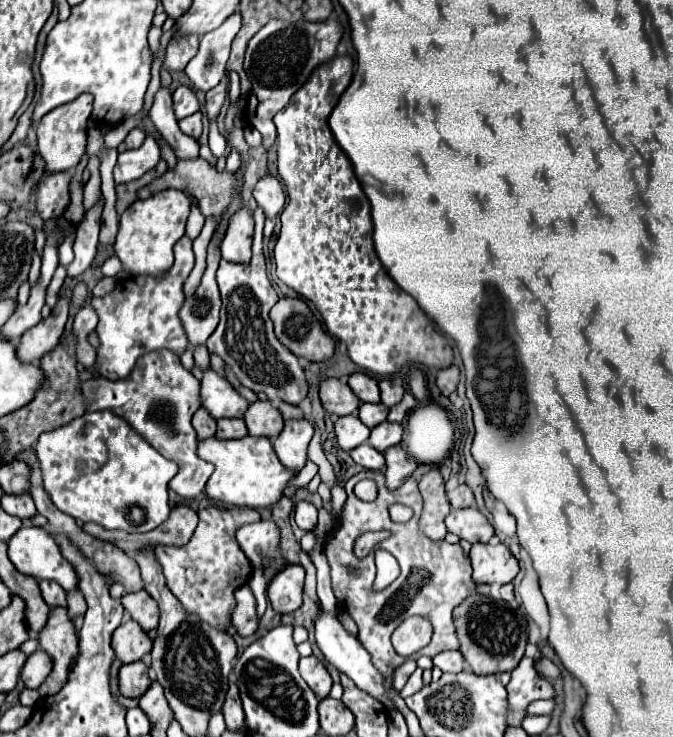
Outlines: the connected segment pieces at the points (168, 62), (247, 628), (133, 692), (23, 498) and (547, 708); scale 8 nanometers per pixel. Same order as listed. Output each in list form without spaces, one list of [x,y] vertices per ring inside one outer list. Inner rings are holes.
[[[187,34],[187,38],[175,38],[175,42],[171,42],[167,48],[163,68],[183,70],[189,64],[189,60],[197,54],[197,48],[199,48],[199,36],[197,34]]]
[[[245,584],[239,590],[235,590],[235,608],[231,616],[231,624],[235,626],[239,636],[251,636],[257,630],[259,618],[255,614],[255,598],[251,594],[251,588]]]
[[[143,662],[123,664],[119,670],[119,692],[127,698],[141,698],[151,686],[147,666]]]
[[[3,494],[1,508],[13,516],[19,516],[19,518],[33,518],[37,514],[37,508],[29,494],[17,494],[17,496]]]
[[[537,700],[527,708],[527,716],[539,716],[539,714],[551,714],[555,702],[553,700]]]

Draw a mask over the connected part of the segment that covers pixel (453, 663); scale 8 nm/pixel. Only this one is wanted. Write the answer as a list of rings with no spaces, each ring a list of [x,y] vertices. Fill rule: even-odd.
[[[459,650],[455,652],[441,652],[433,658],[433,664],[443,672],[461,672],[463,670],[463,656]]]

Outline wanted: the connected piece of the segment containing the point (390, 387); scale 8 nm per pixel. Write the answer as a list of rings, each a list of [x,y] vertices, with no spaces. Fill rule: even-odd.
[[[383,378],[383,380],[379,382],[379,388],[381,388],[381,402],[383,402],[385,406],[389,406],[389,408],[395,406],[397,402],[401,402],[401,398],[403,398],[403,394],[405,394],[405,388],[393,384],[389,378]]]

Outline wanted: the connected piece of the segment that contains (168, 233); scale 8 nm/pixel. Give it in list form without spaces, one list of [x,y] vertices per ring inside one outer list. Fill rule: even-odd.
[[[163,190],[149,196],[147,200],[135,200],[119,218],[115,254],[123,262],[123,268],[135,276],[161,276],[163,270],[169,270],[169,266],[173,264],[173,246],[185,234],[189,208],[189,198],[179,190]]]

